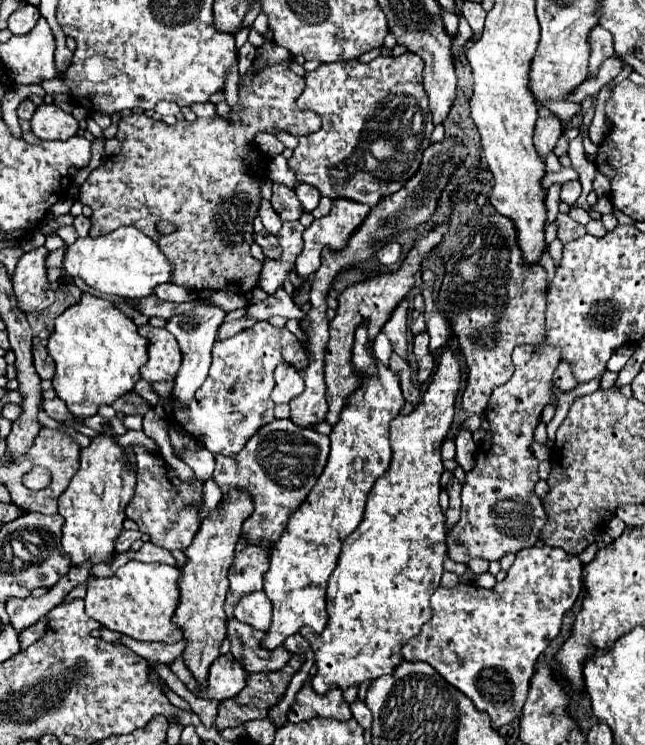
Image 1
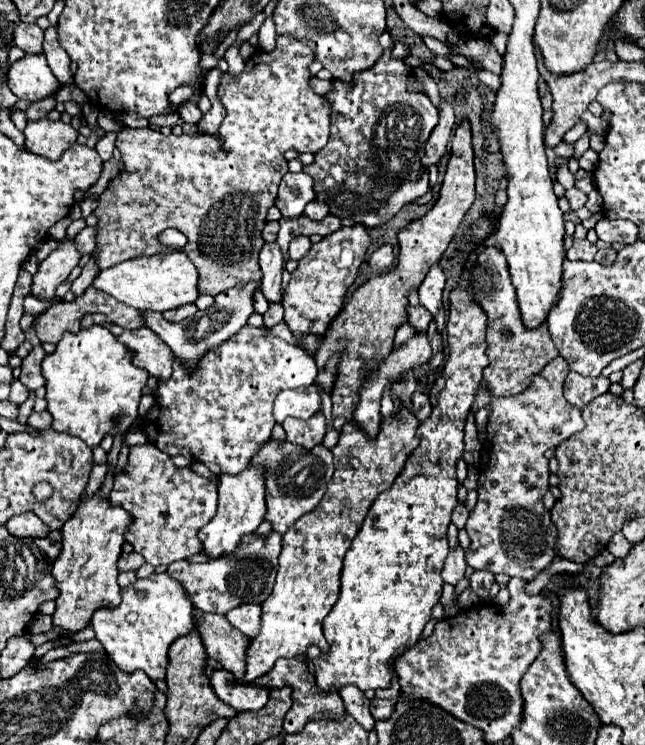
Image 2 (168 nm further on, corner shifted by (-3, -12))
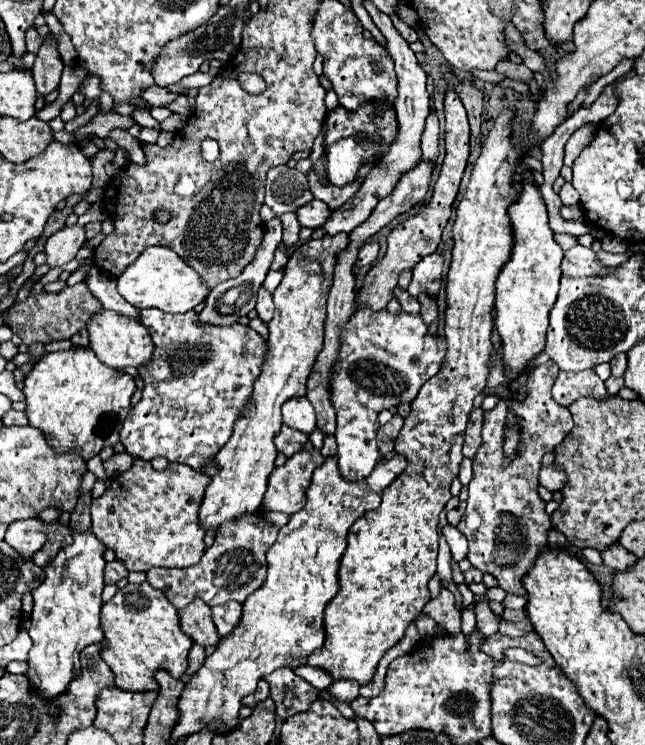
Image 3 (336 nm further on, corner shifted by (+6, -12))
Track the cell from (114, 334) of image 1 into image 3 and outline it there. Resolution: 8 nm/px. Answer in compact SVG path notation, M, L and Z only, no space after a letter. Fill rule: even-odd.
M72 346L68 350L44 354L24 380L30 426L40 428L56 452L74 450L82 454L84 460L98 454L102 446L114 446L118 442L134 392L134 378L100 362L88 346ZM88 444L96 444L96 450L90 450Z

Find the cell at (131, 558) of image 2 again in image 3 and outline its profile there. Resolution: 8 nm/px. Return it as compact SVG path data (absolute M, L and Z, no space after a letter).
M122 560L106 562L106 584L114 584L126 576L128 576L128 570L126 570L126 564Z

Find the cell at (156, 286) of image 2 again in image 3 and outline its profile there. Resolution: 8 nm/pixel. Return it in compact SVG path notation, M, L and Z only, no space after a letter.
M146 248L116 280L118 292L136 308L160 308L162 312L188 312L208 296L200 276L170 248Z

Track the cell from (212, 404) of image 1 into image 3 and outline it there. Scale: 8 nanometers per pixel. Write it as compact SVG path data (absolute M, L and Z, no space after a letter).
M150 308L150 310L142 310L142 324L148 328L150 336L152 336L152 342L154 342L154 360L150 366L146 368L138 368L142 380L144 380L144 390L142 390L142 400L130 408L130 416L124 420L124 426L122 426L122 432L120 432L120 442L124 444L126 452L130 456L138 456L138 458L144 458L144 460L152 460L156 456L164 456L168 462L182 462L182 464L188 464L192 466L194 470L204 470L206 462L212 462L216 458L216 454L220 452L220 448L230 440L232 436L232 428L234 428L234 422L242 416L242 412L248 408L250 404L250 398L252 398L252 392L254 392L254 382L258 380L258 376L262 374L262 364L264 364L264 354L268 352L268 340L264 340L256 330L252 330L250 326L242 326L242 324L232 324L232 326L200 326L198 320L196 320L196 312L190 310L190 312L184 312L184 314L166 314L158 308Z

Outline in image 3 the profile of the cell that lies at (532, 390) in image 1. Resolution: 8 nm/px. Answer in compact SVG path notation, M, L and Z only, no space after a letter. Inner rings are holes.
M552 360L536 366L530 370L528 394L524 400L500 398L496 408L484 412L482 446L474 456L474 476L468 486L470 496L466 516L458 524L458 530L466 536L470 546L470 564L492 574L506 592L520 596L526 594L522 578L530 572L538 554L548 544L548 530L552 528L550 516L544 510L546 502L538 496L542 456L552 452L574 426L570 410L552 398L552 386L558 372L560 368ZM508 412L514 412L520 426L518 450L512 456L504 454Z

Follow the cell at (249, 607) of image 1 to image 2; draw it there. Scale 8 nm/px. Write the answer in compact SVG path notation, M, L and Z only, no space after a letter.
M241 604L239 608L227 612L227 620L247 638L253 638L259 632L259 618L261 618L261 608L257 604Z

